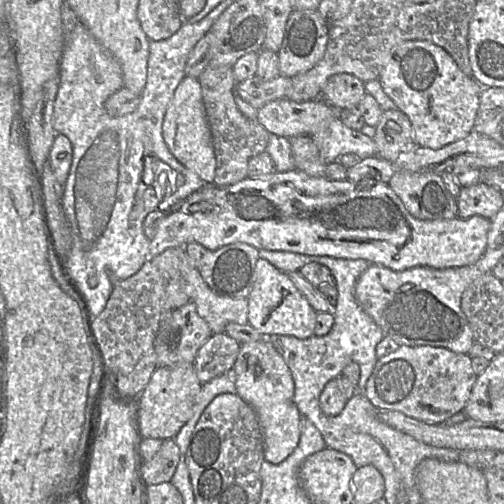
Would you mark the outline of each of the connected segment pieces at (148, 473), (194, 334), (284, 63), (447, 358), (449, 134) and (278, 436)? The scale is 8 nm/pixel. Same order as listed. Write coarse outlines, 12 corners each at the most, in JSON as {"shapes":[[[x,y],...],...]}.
{"shapes":[[[174,438],[144,460],[147,485],[170,482],[180,459]],[[193,302],[161,321],[158,367],[192,364],[212,334]],[[317,9],[293,10],[278,52],[294,77],[324,56],[329,24]],[[401,345],[363,394],[379,410],[439,425],[464,410],[468,354]],[[405,41],[378,80],[416,146],[474,131],[483,87],[444,48]],[[269,341],[241,344],[236,393],[257,413],[264,459],[300,439],[291,371]]]}

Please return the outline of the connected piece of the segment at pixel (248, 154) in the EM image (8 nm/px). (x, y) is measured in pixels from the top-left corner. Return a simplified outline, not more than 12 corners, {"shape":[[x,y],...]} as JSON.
{"shape":[[232,67],[198,80],[216,158],[213,184],[248,177],[270,133],[238,109]]}

